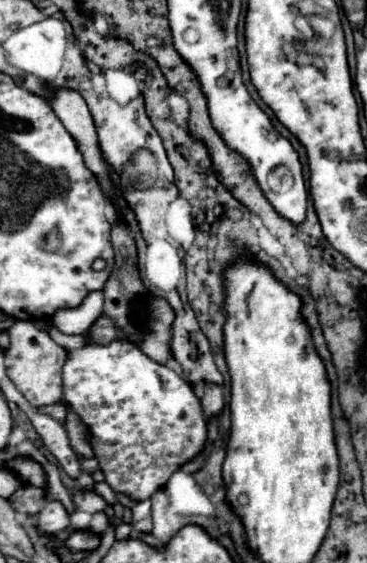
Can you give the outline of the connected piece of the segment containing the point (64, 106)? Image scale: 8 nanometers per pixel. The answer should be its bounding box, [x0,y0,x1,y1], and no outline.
[49,89,115,199]

